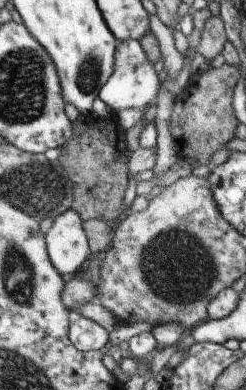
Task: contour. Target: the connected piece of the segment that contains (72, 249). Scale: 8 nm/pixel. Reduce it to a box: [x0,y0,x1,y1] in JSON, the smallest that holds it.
[46,210,92,276]

